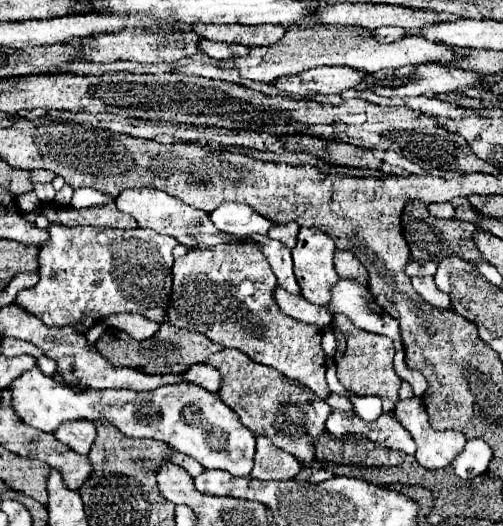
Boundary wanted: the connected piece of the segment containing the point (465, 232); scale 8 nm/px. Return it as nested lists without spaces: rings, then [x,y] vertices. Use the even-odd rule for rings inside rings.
[[[416,199],[408,201],[404,205],[404,211],[402,211],[402,235],[404,235],[404,239],[410,247],[412,259],[416,259],[416,261],[420,261],[420,259],[440,261],[440,259],[444,259],[444,255],[458,255],[458,257],[462,257],[464,261],[470,261],[470,263],[484,261],[480,251],[472,243],[472,237],[474,237],[476,231],[478,229],[476,229],[474,223],[460,221],[460,219],[442,221],[442,219],[436,219],[436,217],[428,215],[426,205],[422,201],[416,201]]]

